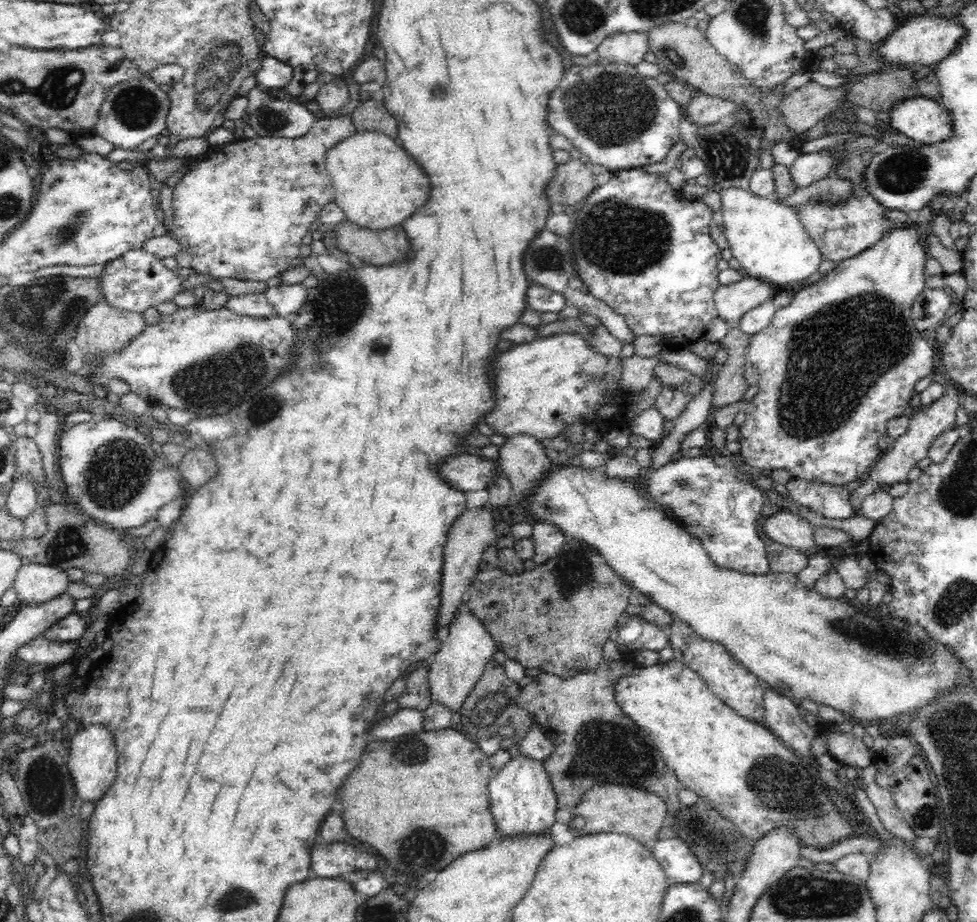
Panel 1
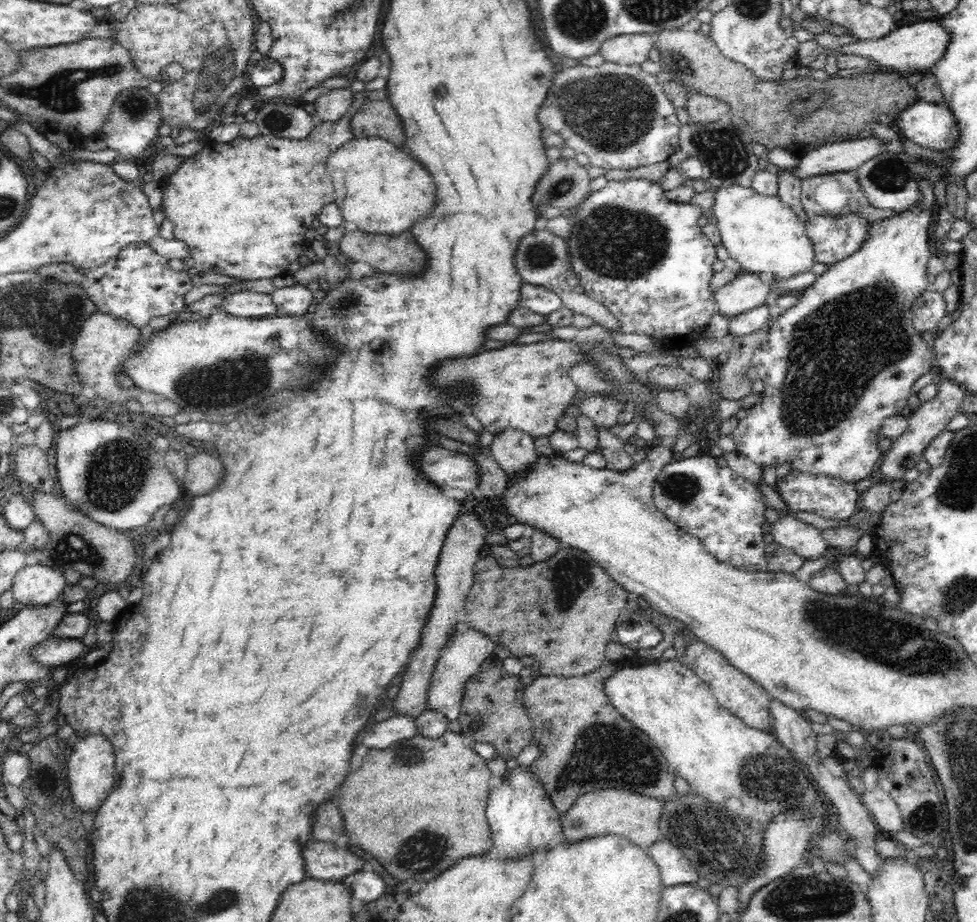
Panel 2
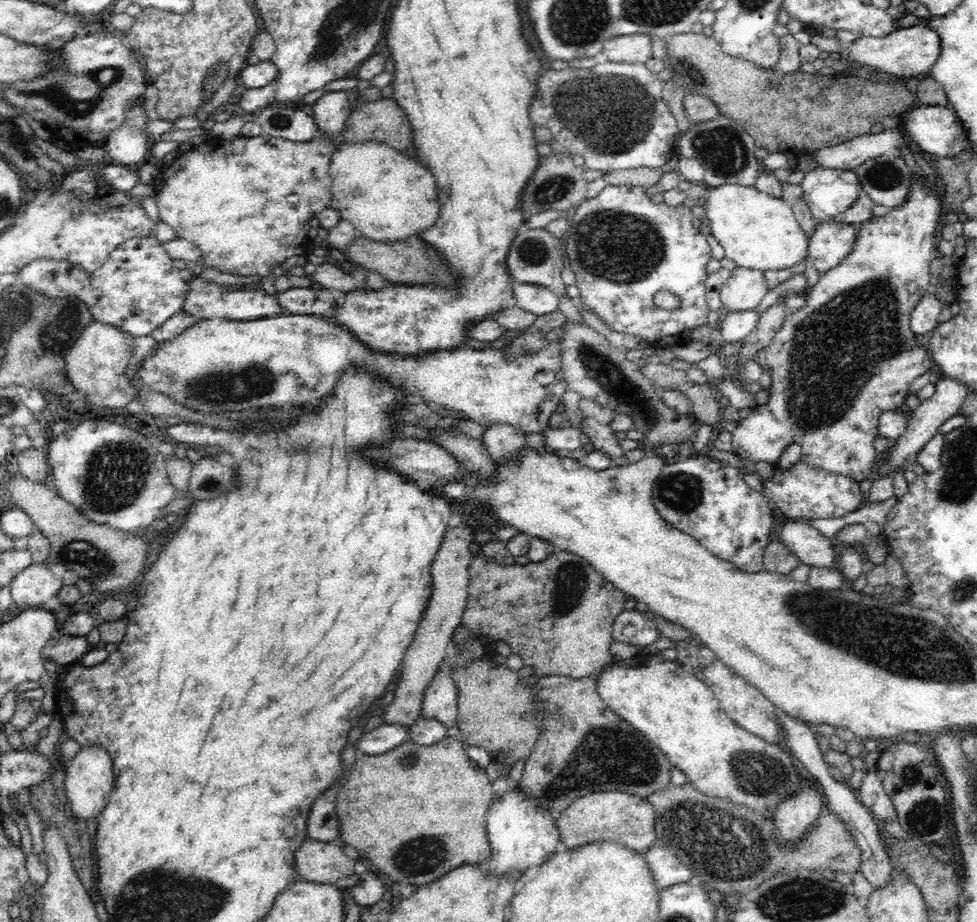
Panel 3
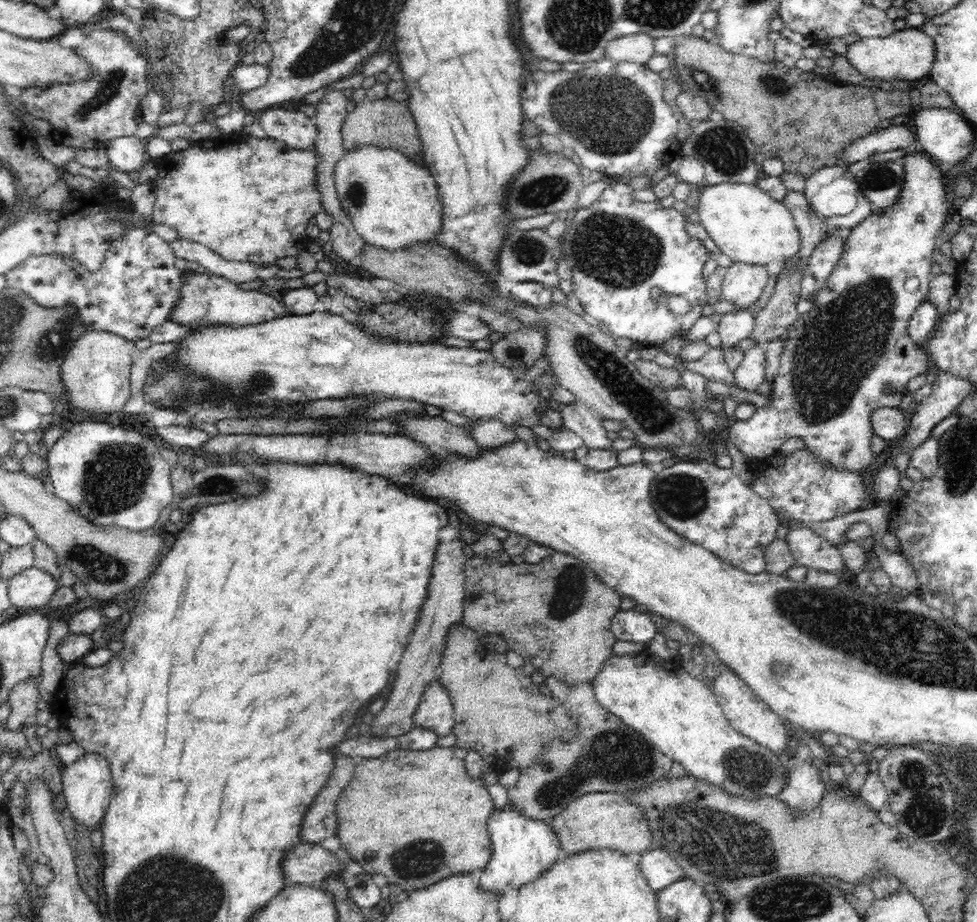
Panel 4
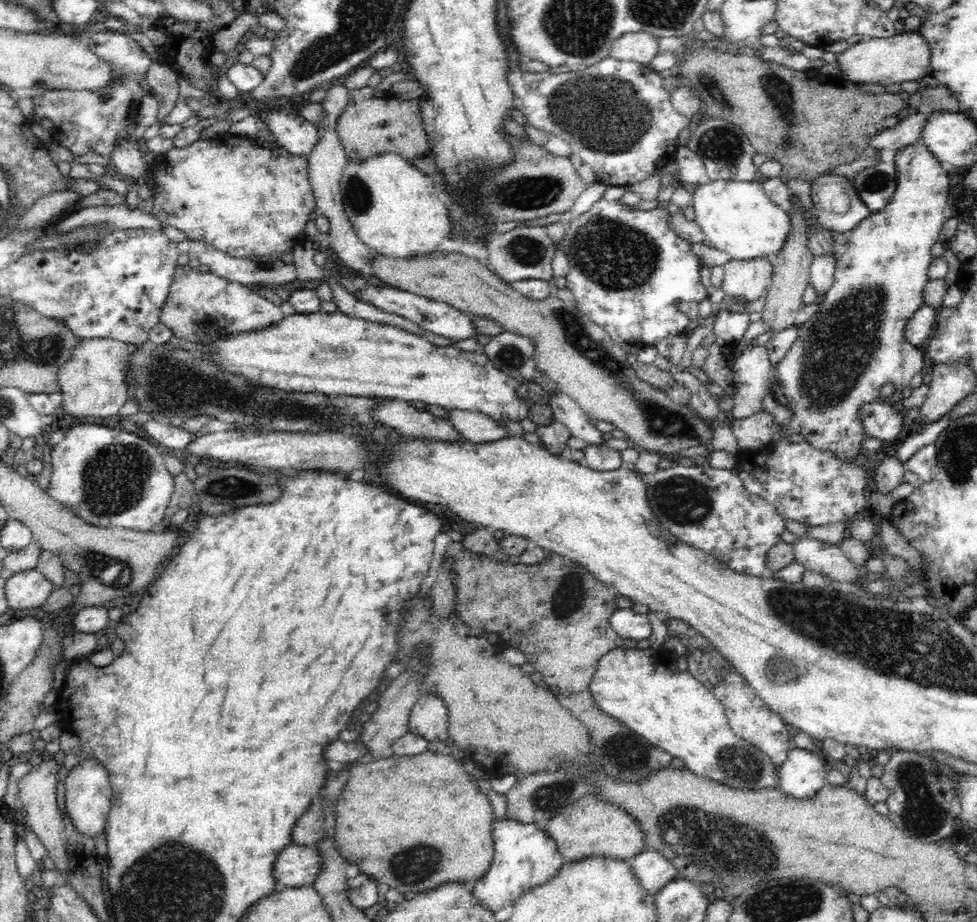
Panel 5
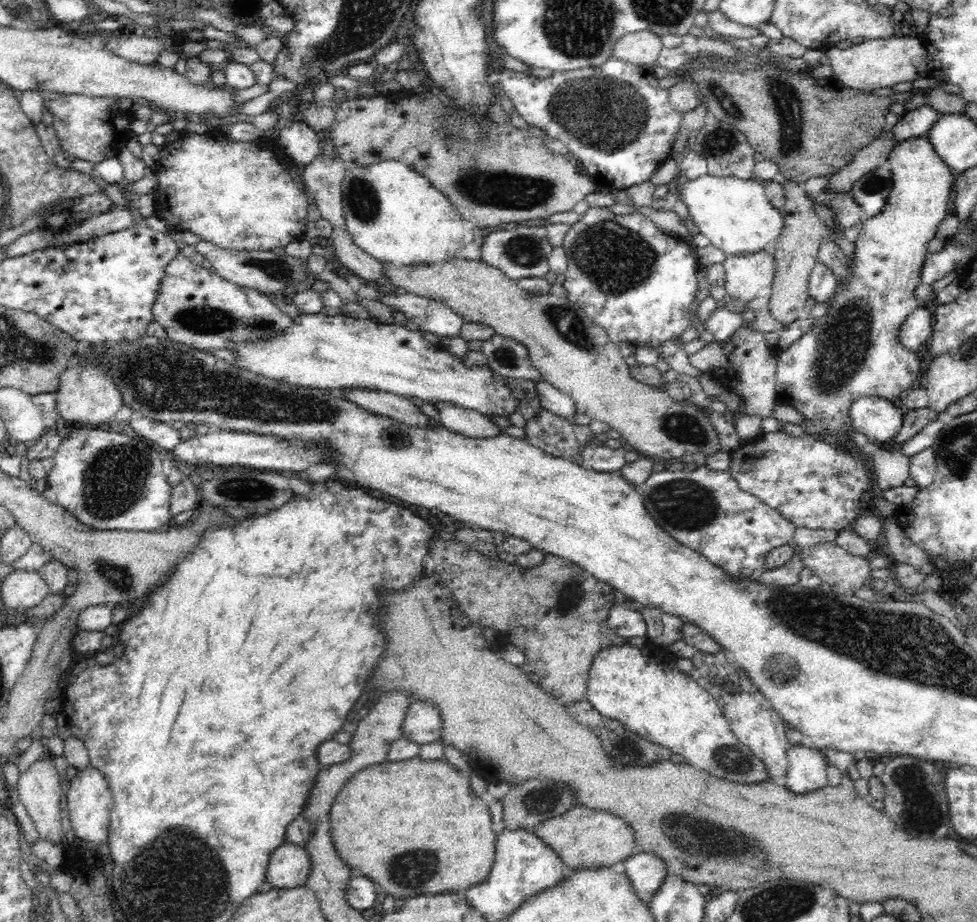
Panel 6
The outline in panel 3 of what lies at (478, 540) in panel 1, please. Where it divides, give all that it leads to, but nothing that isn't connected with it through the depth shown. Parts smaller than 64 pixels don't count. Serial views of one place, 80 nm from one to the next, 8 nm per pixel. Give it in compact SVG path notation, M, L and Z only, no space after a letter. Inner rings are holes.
M466 524L454 528L452 532L446 532L442 539L440 548L437 552L437 557L434 559L431 566L431 575L433 578L433 590L431 599L425 613L421 616L420 626L417 628L417 633L414 634L412 644L409 650L406 650L405 657L401 664L400 677L394 691L394 699L387 704L381 713L381 724L401 724L402 726L410 726L421 716L421 706L425 697L426 689L432 682L435 674L439 670L439 664L444 662L444 658L450 650L450 644L454 631L461 624L462 614L467 603L469 595L469 566L472 564L472 552L470 552L470 542L472 542L472 528L468 528Z

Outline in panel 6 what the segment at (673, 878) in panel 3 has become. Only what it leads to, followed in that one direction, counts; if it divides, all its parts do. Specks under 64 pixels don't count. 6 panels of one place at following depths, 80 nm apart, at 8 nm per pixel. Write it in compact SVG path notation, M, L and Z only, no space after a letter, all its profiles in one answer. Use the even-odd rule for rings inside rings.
M637 852L623 862L634 893L642 902L649 903L668 876L666 863L656 855Z

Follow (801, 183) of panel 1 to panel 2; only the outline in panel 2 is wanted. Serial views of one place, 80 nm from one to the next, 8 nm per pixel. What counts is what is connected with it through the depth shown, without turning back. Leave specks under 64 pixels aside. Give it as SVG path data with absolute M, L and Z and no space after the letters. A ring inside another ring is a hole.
M875 136L848 139L833 144L822 144L815 149L808 148L793 168L793 174L799 181L836 172L854 171L868 159L886 150L889 140Z

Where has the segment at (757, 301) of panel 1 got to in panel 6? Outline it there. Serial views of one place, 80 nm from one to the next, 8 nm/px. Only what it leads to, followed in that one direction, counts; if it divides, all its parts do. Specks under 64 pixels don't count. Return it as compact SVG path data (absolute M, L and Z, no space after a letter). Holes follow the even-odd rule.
M771 250L732 257L727 255L725 268L725 290L732 298L749 302L756 298L761 288L772 286L775 276L774 254Z

